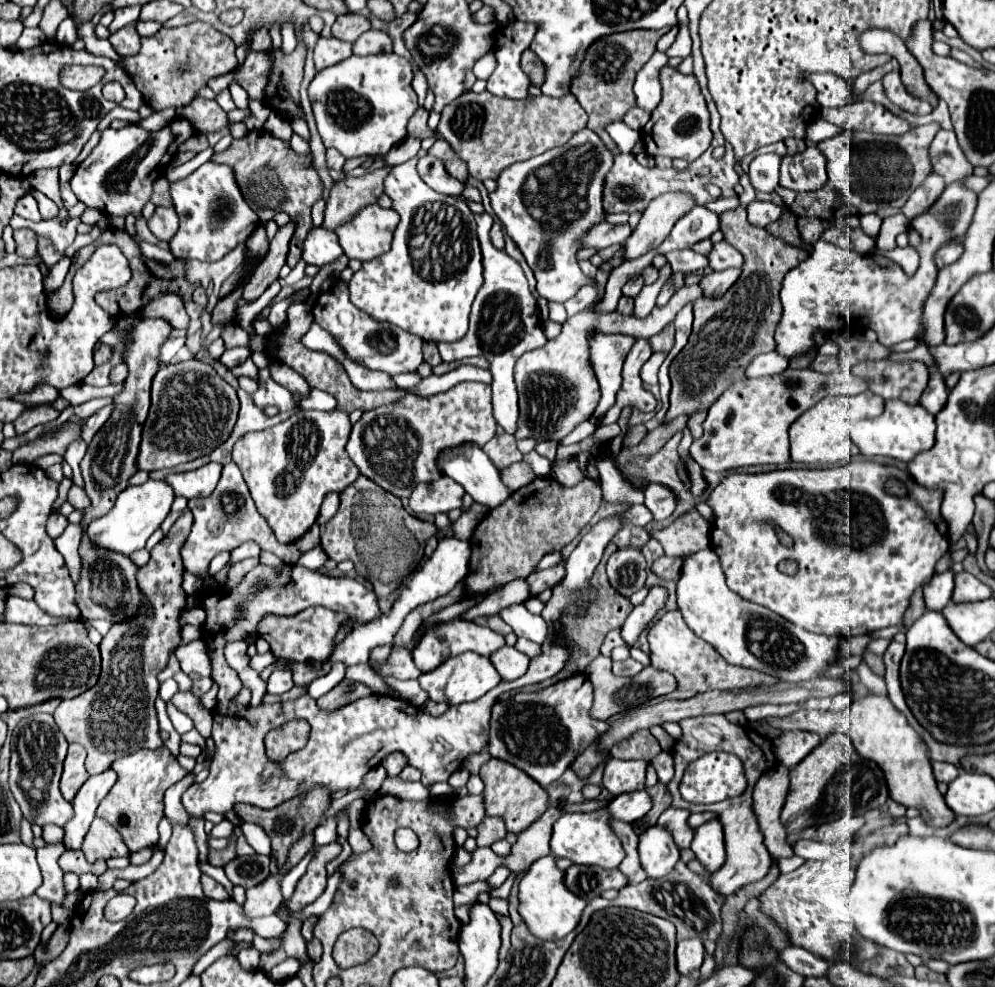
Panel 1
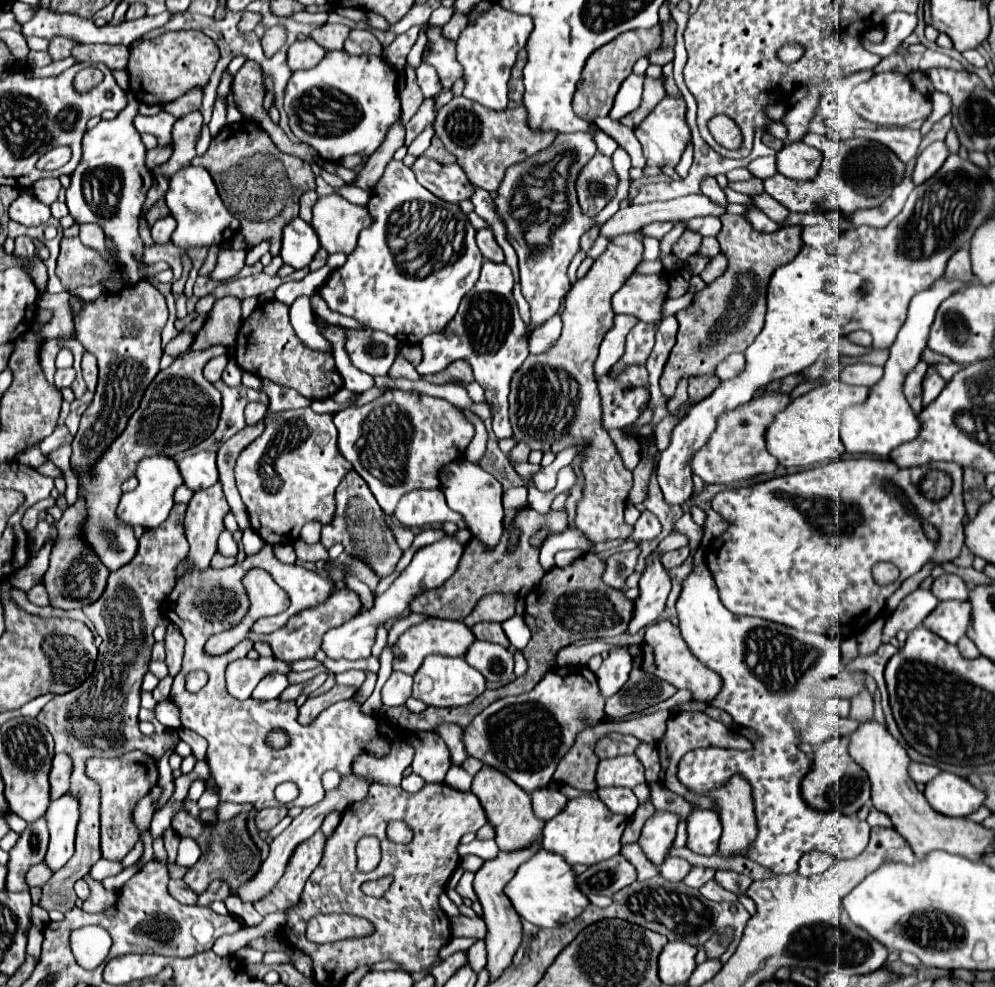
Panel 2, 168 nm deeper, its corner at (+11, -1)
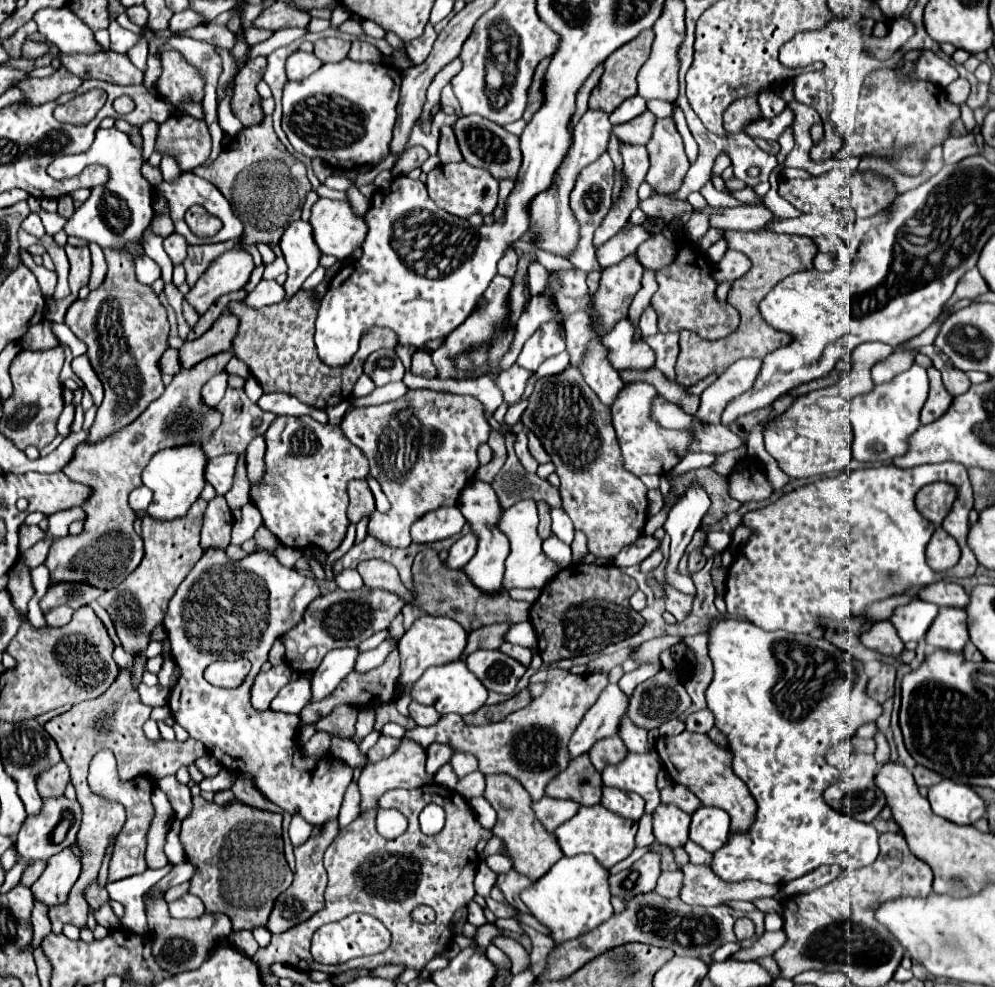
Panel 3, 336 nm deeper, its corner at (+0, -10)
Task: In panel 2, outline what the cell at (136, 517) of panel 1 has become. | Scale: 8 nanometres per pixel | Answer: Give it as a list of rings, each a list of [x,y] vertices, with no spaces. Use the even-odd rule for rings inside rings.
[[[153,456],[153,458],[145,458],[141,462],[141,466],[137,466],[137,472],[135,472],[137,480],[139,480],[139,486],[133,490],[133,492],[125,492],[121,496],[121,502],[117,506],[117,520],[121,524],[127,524],[127,526],[143,526],[145,530],[147,528],[155,528],[159,526],[171,512],[173,508],[173,492],[177,486],[181,486],[181,476],[177,474],[177,464],[171,460],[171,458],[161,458],[161,456]]]

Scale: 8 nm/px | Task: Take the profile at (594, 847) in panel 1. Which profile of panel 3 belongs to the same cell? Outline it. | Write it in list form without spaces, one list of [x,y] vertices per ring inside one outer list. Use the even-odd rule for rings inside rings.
[[[590,805],[590,807],[580,807],[578,813],[570,821],[562,823],[554,831],[554,835],[556,835],[556,839],[560,843],[560,849],[566,857],[574,857],[574,855],[580,855],[580,853],[590,853],[598,859],[600,865],[610,869],[634,851],[636,831],[638,831],[638,821],[624,819],[624,817],[604,809],[602,805]]]

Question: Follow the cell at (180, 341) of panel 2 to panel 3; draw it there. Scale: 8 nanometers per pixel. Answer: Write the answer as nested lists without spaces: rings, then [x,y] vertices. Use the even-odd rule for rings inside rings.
[[[168,349],[164,351],[164,355],[160,357],[160,369],[166,375],[176,375],[178,371],[182,371],[180,363],[178,363],[178,351],[176,349]]]

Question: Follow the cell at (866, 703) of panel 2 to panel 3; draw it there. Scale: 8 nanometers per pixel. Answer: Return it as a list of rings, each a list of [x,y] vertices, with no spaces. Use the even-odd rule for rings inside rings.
[[[882,733],[876,735],[876,753],[874,753],[876,761],[882,765],[886,761],[890,761],[890,749],[888,749],[888,743],[886,743],[886,737]]]

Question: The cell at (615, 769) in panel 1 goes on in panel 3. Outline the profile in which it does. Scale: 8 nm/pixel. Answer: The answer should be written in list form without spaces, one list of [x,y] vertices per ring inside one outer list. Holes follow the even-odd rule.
[[[656,751],[648,753],[628,753],[620,763],[608,765],[602,771],[602,781],[608,787],[618,787],[624,791],[634,791],[645,801],[645,813],[652,813],[660,803],[660,793],[656,789],[656,775],[662,769]]]

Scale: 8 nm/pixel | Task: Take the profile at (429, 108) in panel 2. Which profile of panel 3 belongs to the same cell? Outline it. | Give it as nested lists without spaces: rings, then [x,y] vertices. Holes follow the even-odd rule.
[[[412,147],[408,151],[402,153],[402,157],[398,159],[398,163],[392,167],[392,175],[406,175],[412,169],[420,167],[424,161],[428,159],[428,151],[424,147]]]

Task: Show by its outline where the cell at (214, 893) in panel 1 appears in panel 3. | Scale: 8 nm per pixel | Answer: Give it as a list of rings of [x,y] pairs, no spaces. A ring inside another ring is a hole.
[[[190,893],[174,903],[168,903],[168,909],[174,919],[196,919],[204,913],[204,905],[200,903],[200,899]]]

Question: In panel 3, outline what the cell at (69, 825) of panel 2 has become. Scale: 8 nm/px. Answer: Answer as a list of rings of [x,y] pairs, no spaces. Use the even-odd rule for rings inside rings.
[[[68,847],[62,849],[48,861],[48,867],[42,873],[42,877],[30,887],[34,899],[44,903],[46,907],[64,905],[68,899],[68,891],[76,883],[78,875],[80,875],[78,857]]]

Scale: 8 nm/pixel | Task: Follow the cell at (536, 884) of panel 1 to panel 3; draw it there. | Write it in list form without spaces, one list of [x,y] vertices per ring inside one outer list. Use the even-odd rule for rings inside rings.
[[[592,855],[562,857],[544,877],[540,877],[540,881],[522,891],[522,901],[540,923],[552,929],[552,939],[556,945],[560,945],[568,939],[580,937],[586,931],[592,931],[614,913],[608,877],[608,869],[600,867]]]

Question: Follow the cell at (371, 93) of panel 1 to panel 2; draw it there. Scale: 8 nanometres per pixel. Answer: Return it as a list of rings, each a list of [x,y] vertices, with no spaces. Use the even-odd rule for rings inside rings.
[[[327,52],[315,68],[293,72],[285,88],[289,126],[301,142],[311,144],[325,160],[339,162],[349,154],[369,158],[385,140],[389,126],[401,118],[397,80],[399,74],[381,56]]]

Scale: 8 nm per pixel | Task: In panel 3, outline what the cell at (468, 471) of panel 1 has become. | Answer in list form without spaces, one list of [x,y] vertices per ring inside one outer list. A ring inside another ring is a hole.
[[[472,479],[472,481],[464,487],[464,491],[462,491],[462,495],[460,495],[460,499],[458,499],[458,507],[460,507],[462,515],[466,517],[466,521],[472,525],[472,533],[478,535],[478,549],[476,549],[476,555],[474,555],[464,567],[460,567],[460,571],[462,571],[462,573],[472,581],[472,585],[478,587],[480,591],[484,591],[486,595],[496,595],[496,593],[500,593],[500,591],[504,589],[504,585],[502,585],[504,561],[506,561],[506,557],[508,557],[508,553],[510,553],[508,539],[506,539],[506,537],[498,531],[498,527],[496,527],[496,523],[498,523],[498,519],[500,519],[500,513],[502,513],[500,503],[498,503],[498,497],[496,497],[492,485],[482,483],[482,481],[478,481],[478,479]]]

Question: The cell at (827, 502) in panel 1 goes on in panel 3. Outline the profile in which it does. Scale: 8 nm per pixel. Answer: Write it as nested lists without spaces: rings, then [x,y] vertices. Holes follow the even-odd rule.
[[[952,461],[920,465],[910,469],[884,465],[876,469],[846,471],[838,477],[828,477],[806,487],[798,487],[780,497],[776,503],[744,515],[744,525],[752,527],[754,535],[742,549],[738,549],[736,561],[728,571],[724,595],[728,615],[744,617],[766,631],[782,629],[790,633],[810,633],[818,627],[820,617],[844,621],[850,615],[862,615],[866,605],[886,599],[890,595],[900,595],[916,583],[930,585],[934,581],[942,581],[944,577],[972,577],[978,567],[978,561],[966,543],[970,529],[970,509],[972,487],[966,467],[960,467]],[[936,481],[944,481],[956,487],[956,501],[948,511],[948,517],[942,521],[942,529],[958,541],[962,551],[958,567],[952,567],[944,573],[936,573],[926,565],[924,549],[936,527],[914,507],[916,493],[924,485]]]

